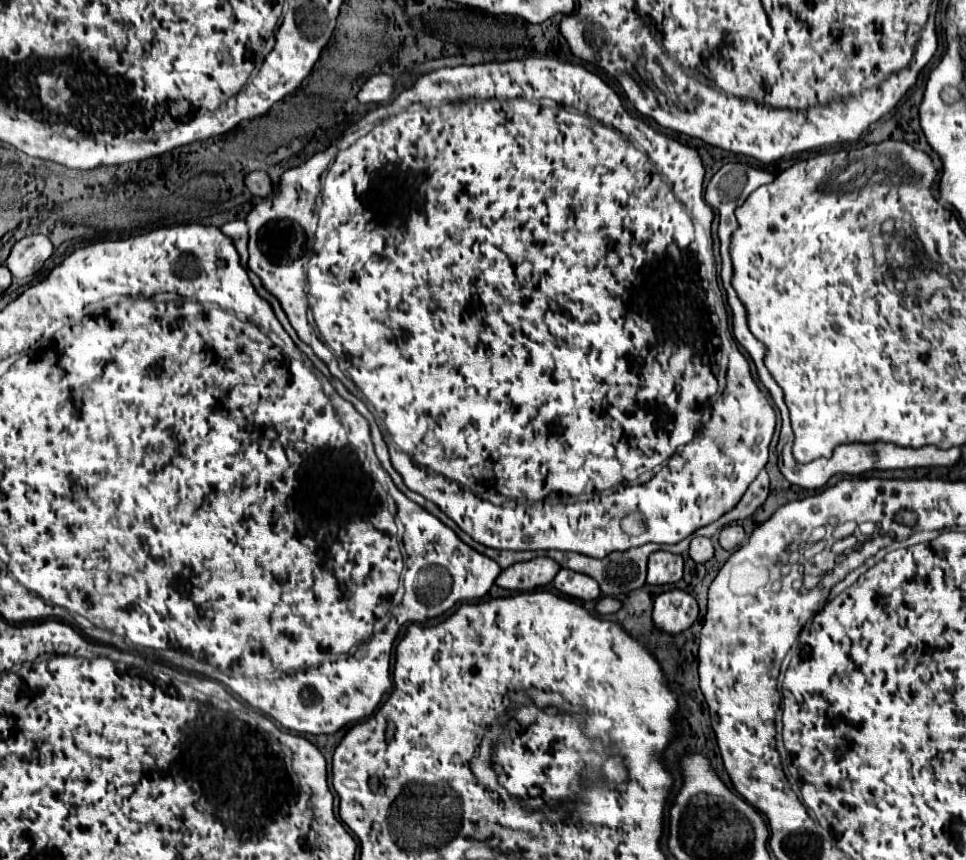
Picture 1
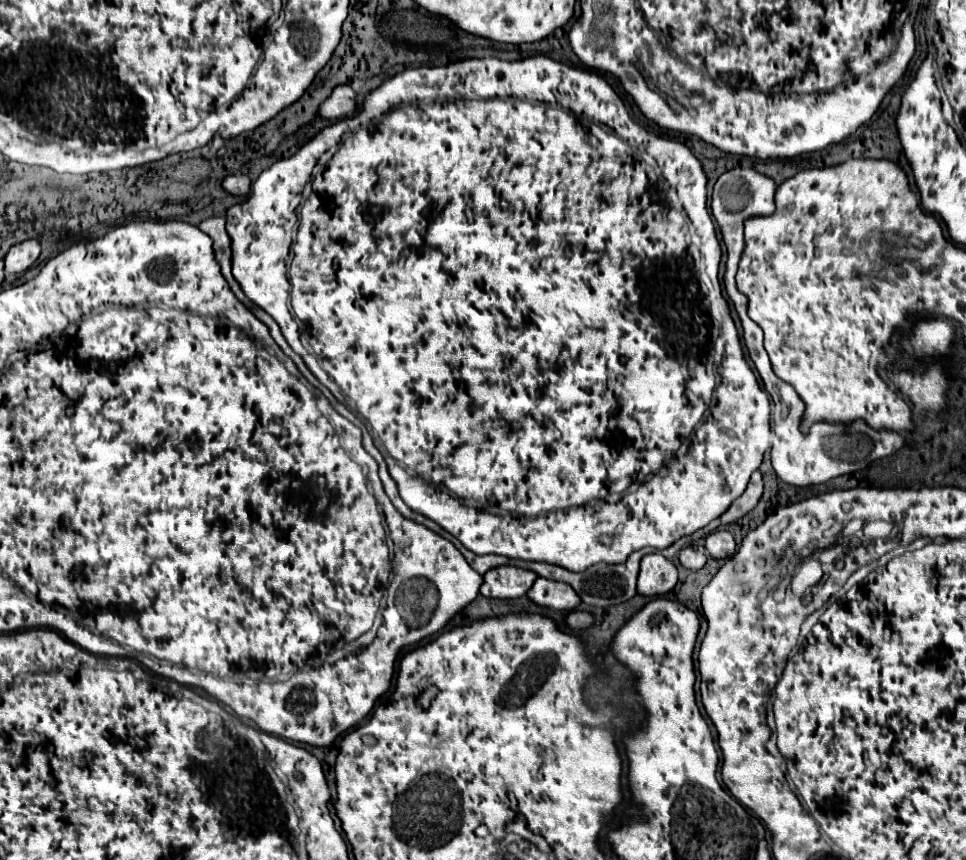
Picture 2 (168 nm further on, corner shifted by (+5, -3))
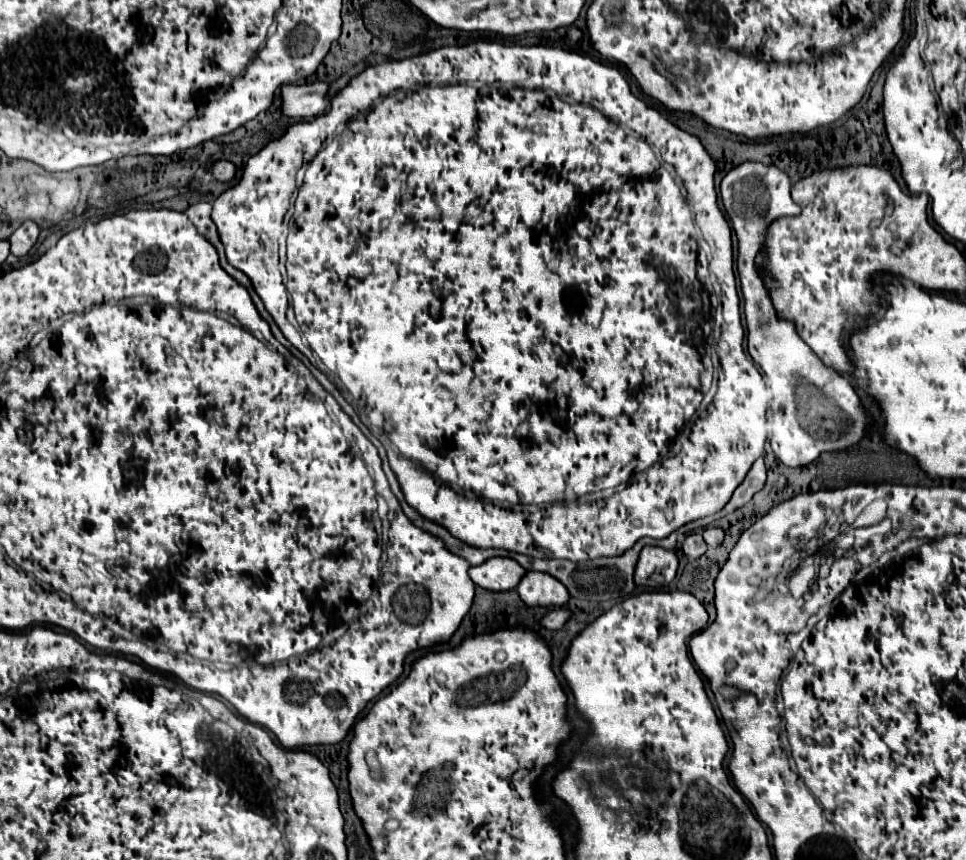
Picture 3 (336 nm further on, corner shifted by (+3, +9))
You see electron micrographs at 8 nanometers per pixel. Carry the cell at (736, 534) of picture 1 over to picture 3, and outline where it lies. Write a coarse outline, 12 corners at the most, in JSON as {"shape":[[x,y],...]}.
{"shape":[[706,528],[704,540],[710,548],[724,540],[722,528]]}

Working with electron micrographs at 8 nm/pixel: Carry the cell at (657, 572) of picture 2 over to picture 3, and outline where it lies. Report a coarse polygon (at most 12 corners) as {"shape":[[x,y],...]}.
{"shape":[[644,546],[634,580],[668,586],[676,578],[672,550]]}

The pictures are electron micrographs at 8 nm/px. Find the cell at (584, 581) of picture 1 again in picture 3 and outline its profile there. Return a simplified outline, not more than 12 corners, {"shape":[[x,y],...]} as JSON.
{"shape":[[526,572],[518,594],[526,606],[564,606],[564,584],[546,572]]}

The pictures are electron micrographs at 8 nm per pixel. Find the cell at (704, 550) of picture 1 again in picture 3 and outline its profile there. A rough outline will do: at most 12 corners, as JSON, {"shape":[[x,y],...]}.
{"shape":[[700,534],[686,536],[682,544],[690,560],[706,552],[706,542]]}

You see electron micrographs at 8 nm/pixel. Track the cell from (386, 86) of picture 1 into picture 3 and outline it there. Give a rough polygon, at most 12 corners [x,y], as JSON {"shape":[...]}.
{"shape":[[328,82],[282,86],[292,118],[326,112]]}

